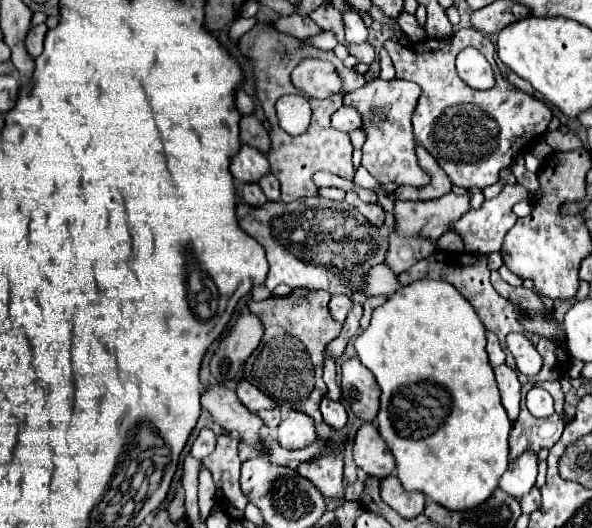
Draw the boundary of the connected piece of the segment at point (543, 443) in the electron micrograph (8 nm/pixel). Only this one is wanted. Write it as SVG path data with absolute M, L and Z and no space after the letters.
M549 380L543 382L543 388L555 398L555 414L539 420L535 416L531 416L531 412L525 408L525 394L531 388L531 384L525 384L521 388L521 414L517 418L517 422L513 424L511 436L509 436L509 458L517 458L521 456L525 450L533 450L539 452L541 448L551 448L563 434L565 422L563 422L563 402L565 402L565 394L561 390L559 380Z

